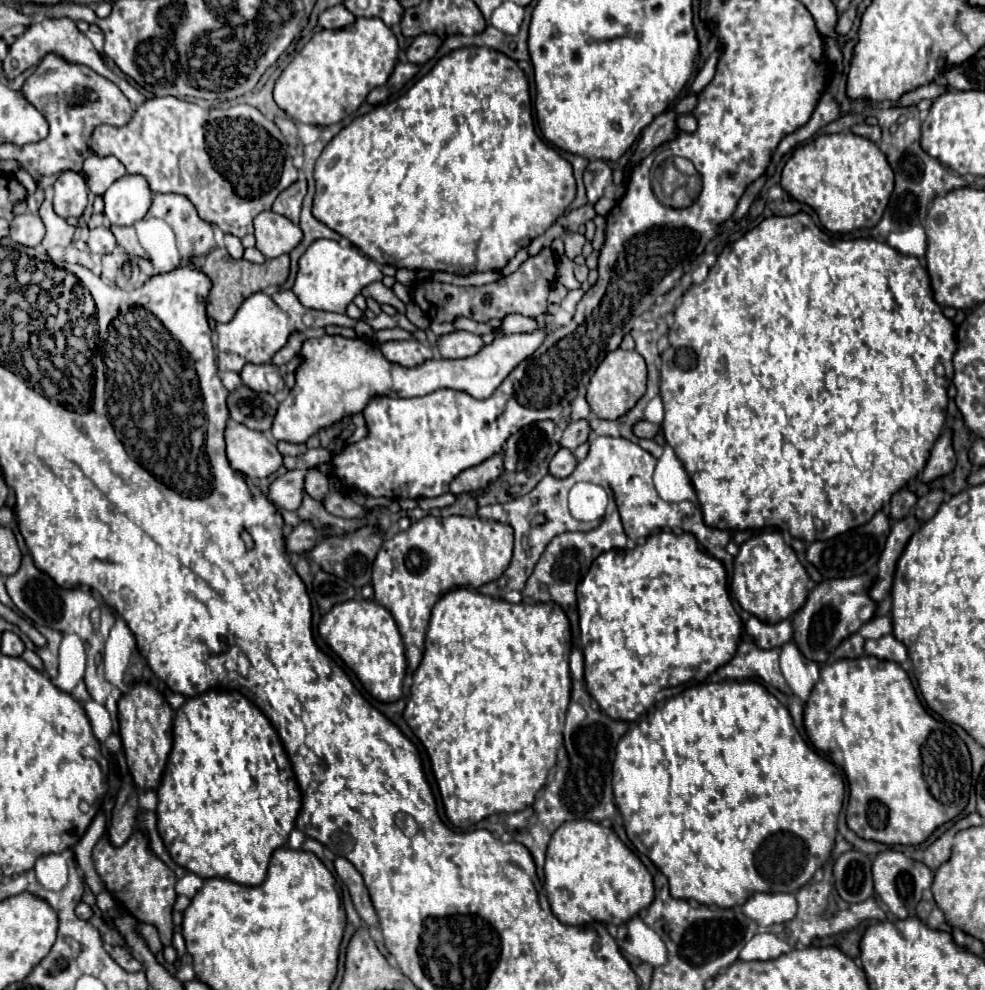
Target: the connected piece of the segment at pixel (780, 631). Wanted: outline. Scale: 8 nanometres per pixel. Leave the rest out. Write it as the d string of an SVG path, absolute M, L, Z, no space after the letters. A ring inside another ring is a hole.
M751 616L745 624L745 630L753 636L759 648L779 648L793 638L789 620L783 620L779 624L763 624L757 616Z

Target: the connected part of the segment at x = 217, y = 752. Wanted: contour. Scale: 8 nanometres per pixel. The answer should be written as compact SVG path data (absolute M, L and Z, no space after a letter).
M207 690L175 710L173 750L157 798L157 828L171 858L201 878L217 876L245 886L265 880L271 854L287 842L301 810L299 784L275 728L241 692L227 690Z

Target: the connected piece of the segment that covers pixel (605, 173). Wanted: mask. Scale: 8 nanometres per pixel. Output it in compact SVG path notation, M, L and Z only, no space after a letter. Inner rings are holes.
M593 160L593 162L589 162L583 180L585 180L585 188L587 188L587 198L591 204L595 204L603 196L603 190L609 184L613 184L611 168L603 160Z

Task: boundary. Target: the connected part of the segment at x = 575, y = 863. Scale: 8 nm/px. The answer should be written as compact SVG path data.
M569 820L563 822L551 836L547 848L547 862L545 862L545 890L553 914L563 924L581 926L597 920L597 922L613 922L615 926L621 926L651 904L653 878L645 868L645 864L639 860L639 856L631 852L611 828L605 828L599 822L591 822L591 820Z

